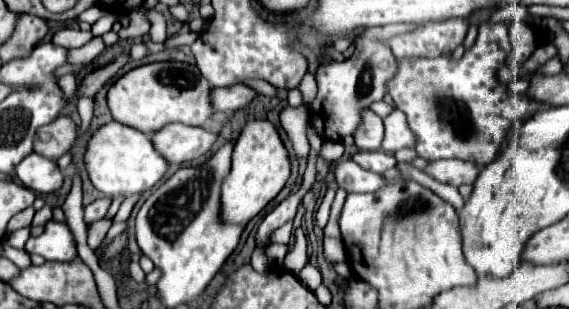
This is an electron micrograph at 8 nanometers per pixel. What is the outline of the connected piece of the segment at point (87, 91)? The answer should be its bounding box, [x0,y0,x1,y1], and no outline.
[76,53,130,99]

